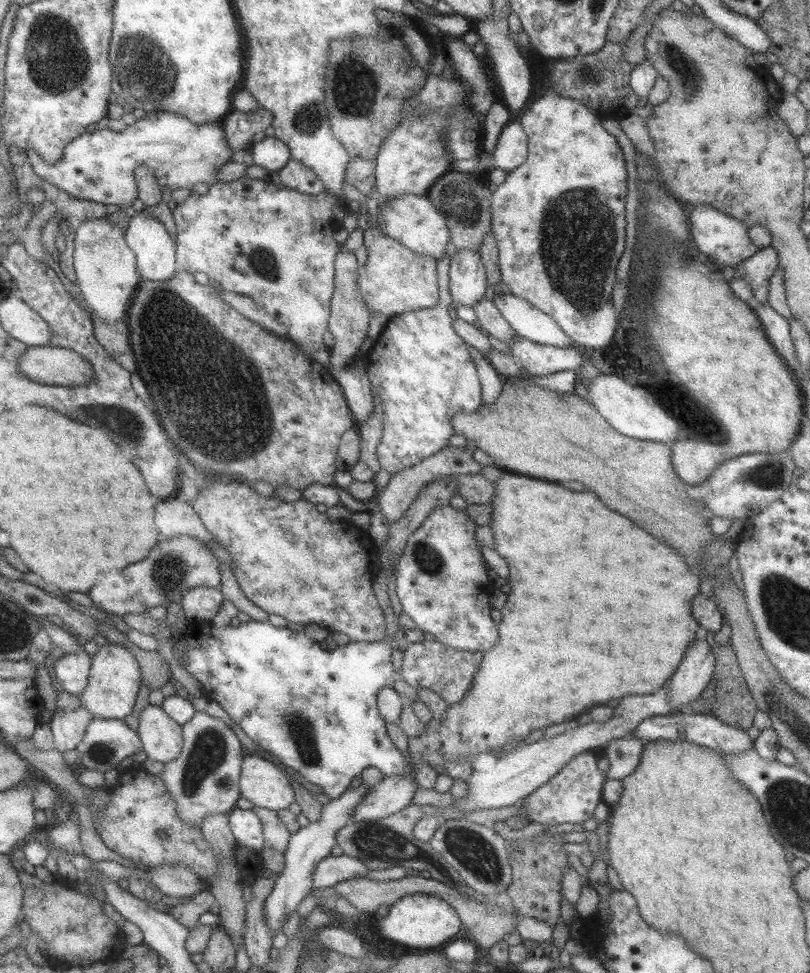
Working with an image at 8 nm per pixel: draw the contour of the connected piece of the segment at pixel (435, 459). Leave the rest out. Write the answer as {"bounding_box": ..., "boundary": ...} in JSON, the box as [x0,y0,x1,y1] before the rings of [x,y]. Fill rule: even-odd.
{"bounding_box":[377,446,481,524],"boundary":[[[445,446],[440,451],[437,451],[427,458],[423,458],[421,462],[407,466],[402,471],[389,476],[387,484],[378,491],[377,504],[379,511],[387,519],[387,523],[391,524],[405,515],[405,511],[413,502],[413,499],[418,495],[419,490],[425,482],[433,480],[433,478],[455,475],[455,474],[477,474],[481,472],[481,466],[471,457],[465,447]]]}

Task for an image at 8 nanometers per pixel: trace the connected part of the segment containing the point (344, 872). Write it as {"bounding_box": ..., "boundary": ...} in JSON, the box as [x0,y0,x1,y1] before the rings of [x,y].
{"bounding_box":[312,853,370,889],"boundary":[[[339,853],[337,856],[325,856],[317,863],[312,877],[313,889],[330,888],[345,880],[353,878],[365,878],[366,872],[370,871],[361,860]]]}

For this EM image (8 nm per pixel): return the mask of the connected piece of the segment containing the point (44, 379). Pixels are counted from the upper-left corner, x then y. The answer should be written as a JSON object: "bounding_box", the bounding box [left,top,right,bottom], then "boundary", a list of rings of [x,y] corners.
{"bounding_box":[19,345,93,387],"boundary":[[[43,345],[26,347],[19,355],[19,372],[39,384],[61,387],[81,386],[93,377],[91,364],[67,348]]]}

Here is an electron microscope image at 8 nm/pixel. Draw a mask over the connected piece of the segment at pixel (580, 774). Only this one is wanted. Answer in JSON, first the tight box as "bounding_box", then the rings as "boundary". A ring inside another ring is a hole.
{"bounding_box":[525,751,605,828],"boundary":[[[586,751],[564,764],[557,774],[526,796],[525,815],[529,822],[539,823],[543,828],[562,823],[581,824],[592,817],[605,782],[604,774],[597,769],[595,756]]]}

